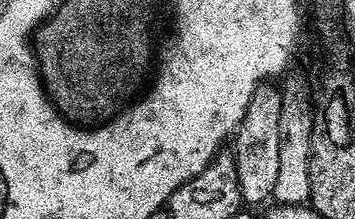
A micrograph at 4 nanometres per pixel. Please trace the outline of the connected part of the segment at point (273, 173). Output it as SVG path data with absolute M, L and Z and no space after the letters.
M260 84L255 87L253 96L247 105L243 121L239 123L238 130L233 135L235 150L235 171L237 184L243 197L243 202L266 203L273 195L273 184L277 184L277 171L281 144L279 143L279 129L281 128L281 108L283 107L283 94L272 84Z

